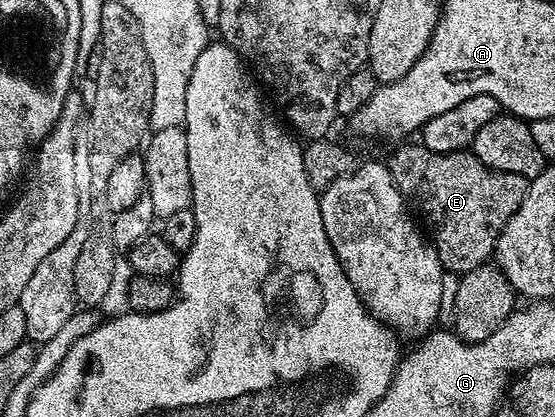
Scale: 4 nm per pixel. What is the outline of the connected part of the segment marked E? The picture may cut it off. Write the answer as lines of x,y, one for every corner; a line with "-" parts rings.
422,144
397,147
389,169
395,187
403,193
421,222
423,217
422,225
444,271
454,276
488,265
505,224
513,212
521,208
529,185
528,179
513,176
513,172
497,172
481,164
481,160
467,150
438,154

